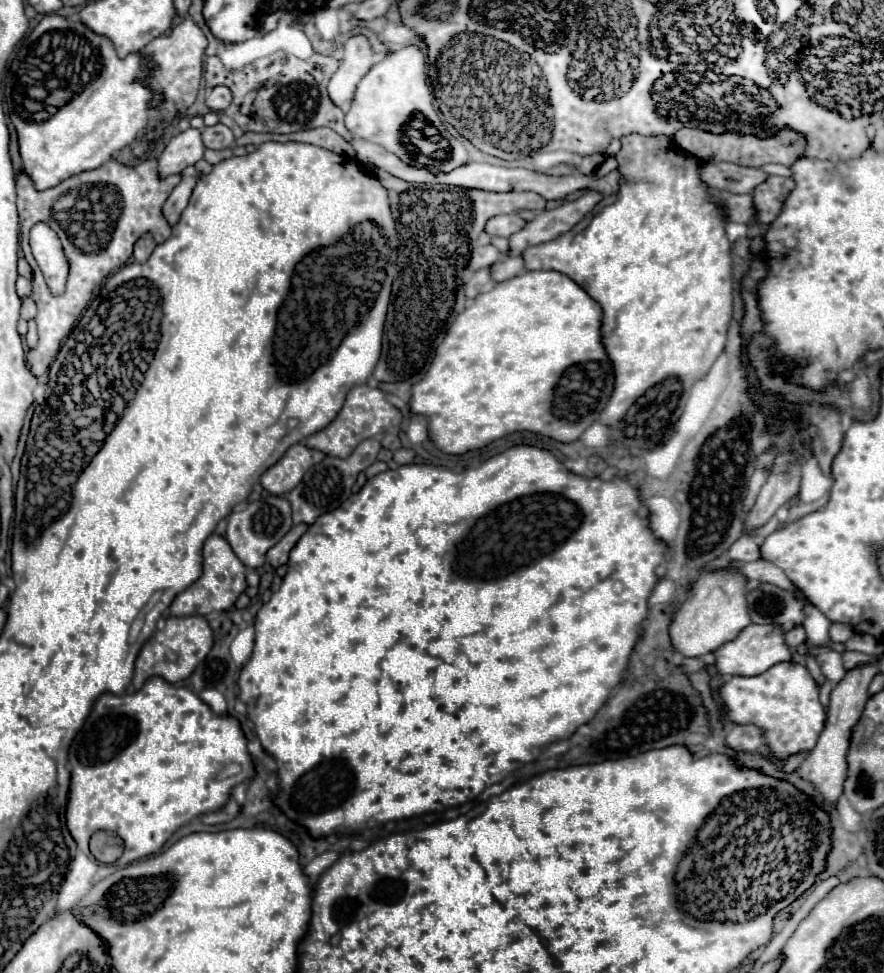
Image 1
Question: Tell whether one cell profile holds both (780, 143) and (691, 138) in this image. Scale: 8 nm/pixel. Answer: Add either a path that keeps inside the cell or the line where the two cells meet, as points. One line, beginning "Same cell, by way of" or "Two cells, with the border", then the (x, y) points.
Same cell, by way of (736, 143)

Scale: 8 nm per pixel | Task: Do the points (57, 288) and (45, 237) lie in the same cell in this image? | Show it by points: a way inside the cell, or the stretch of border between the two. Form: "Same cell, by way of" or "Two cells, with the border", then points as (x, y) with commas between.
Same cell, by way of (60, 280)

